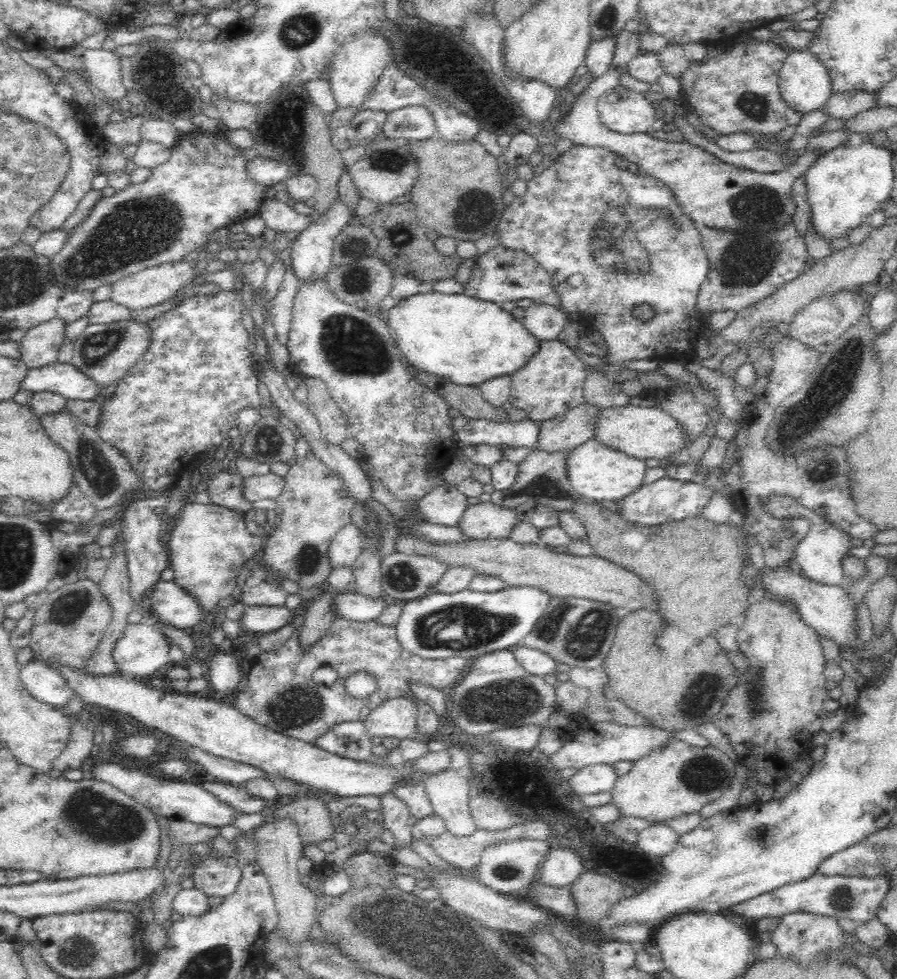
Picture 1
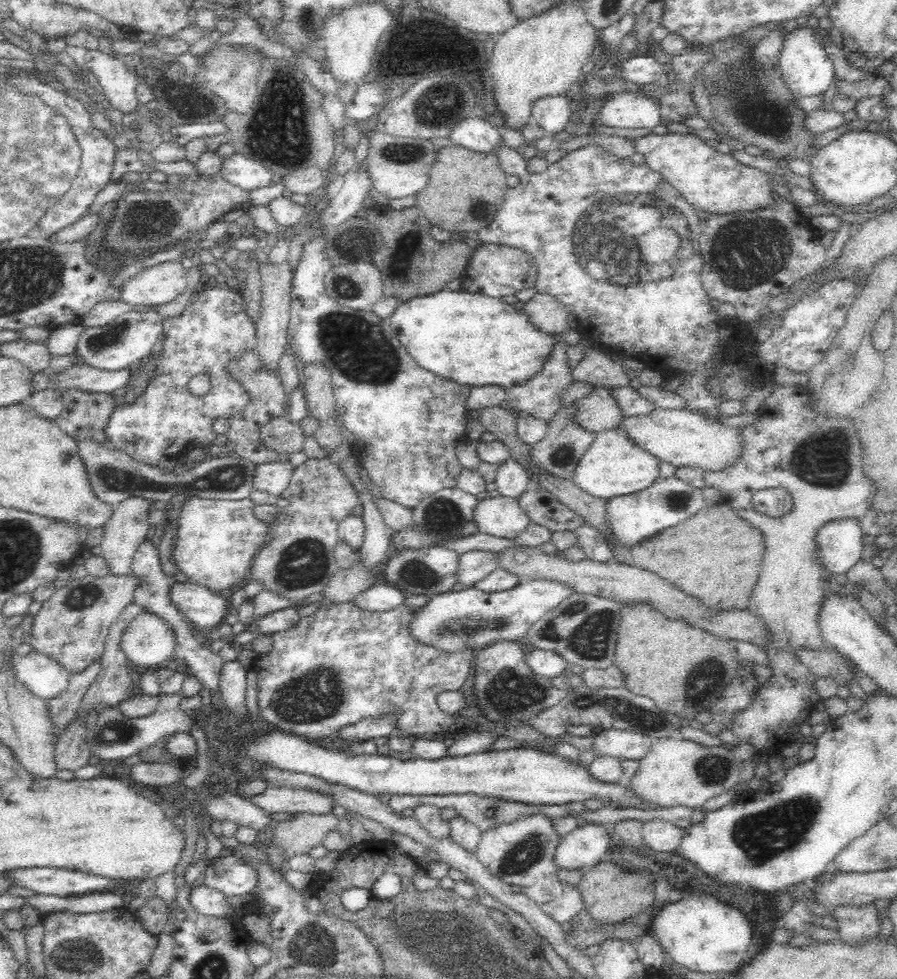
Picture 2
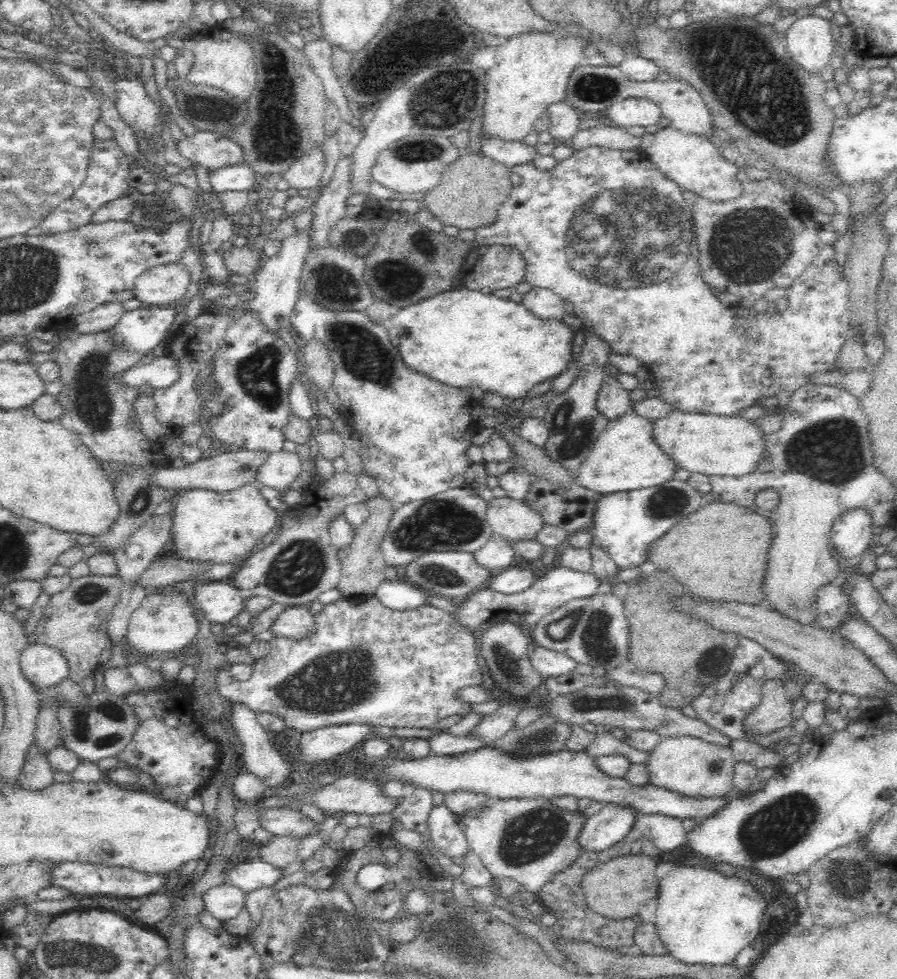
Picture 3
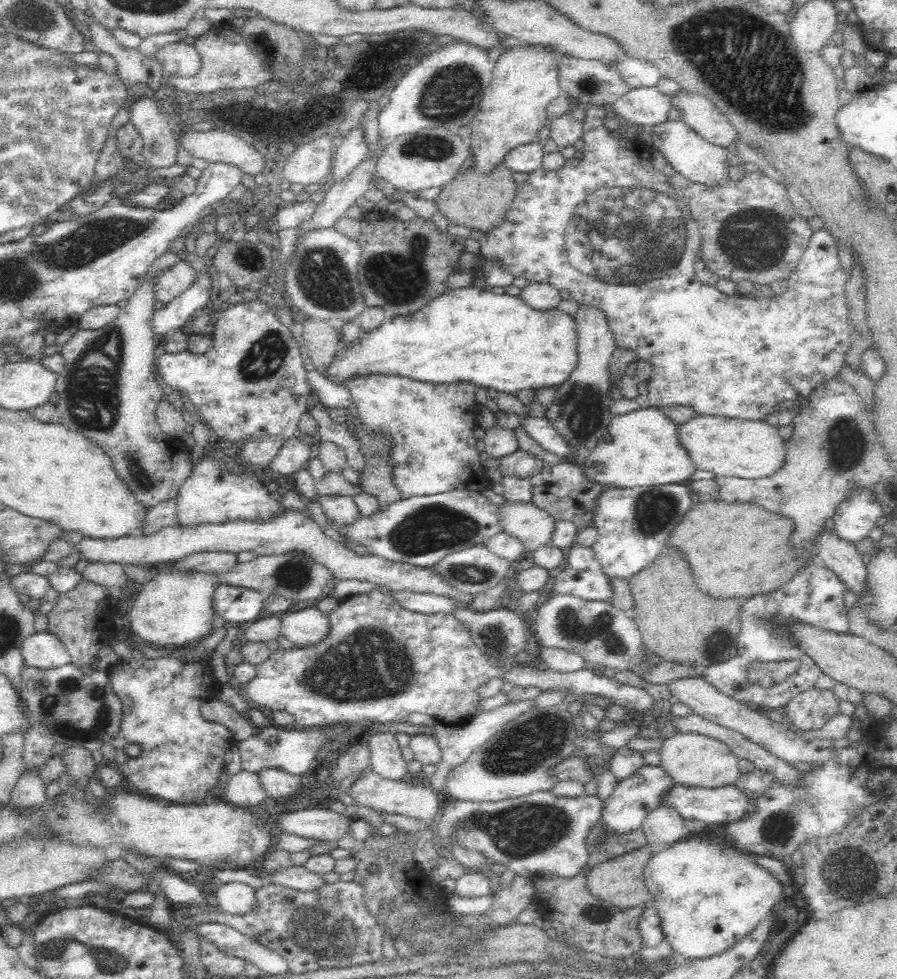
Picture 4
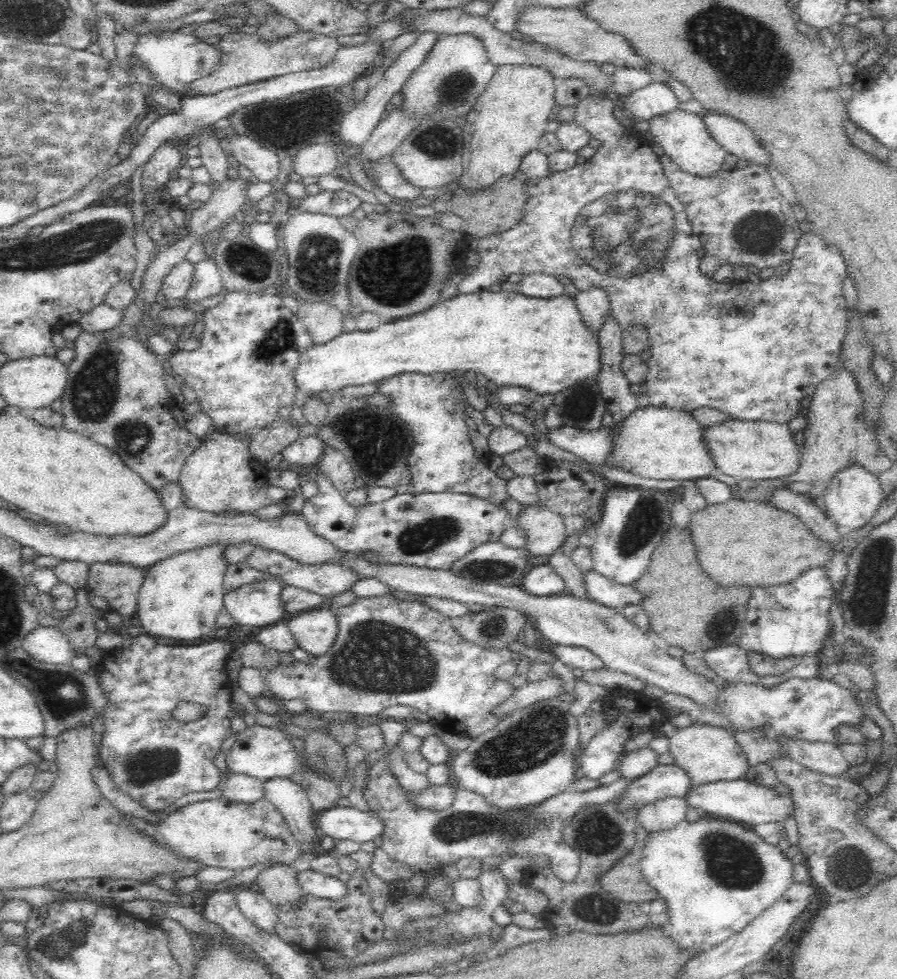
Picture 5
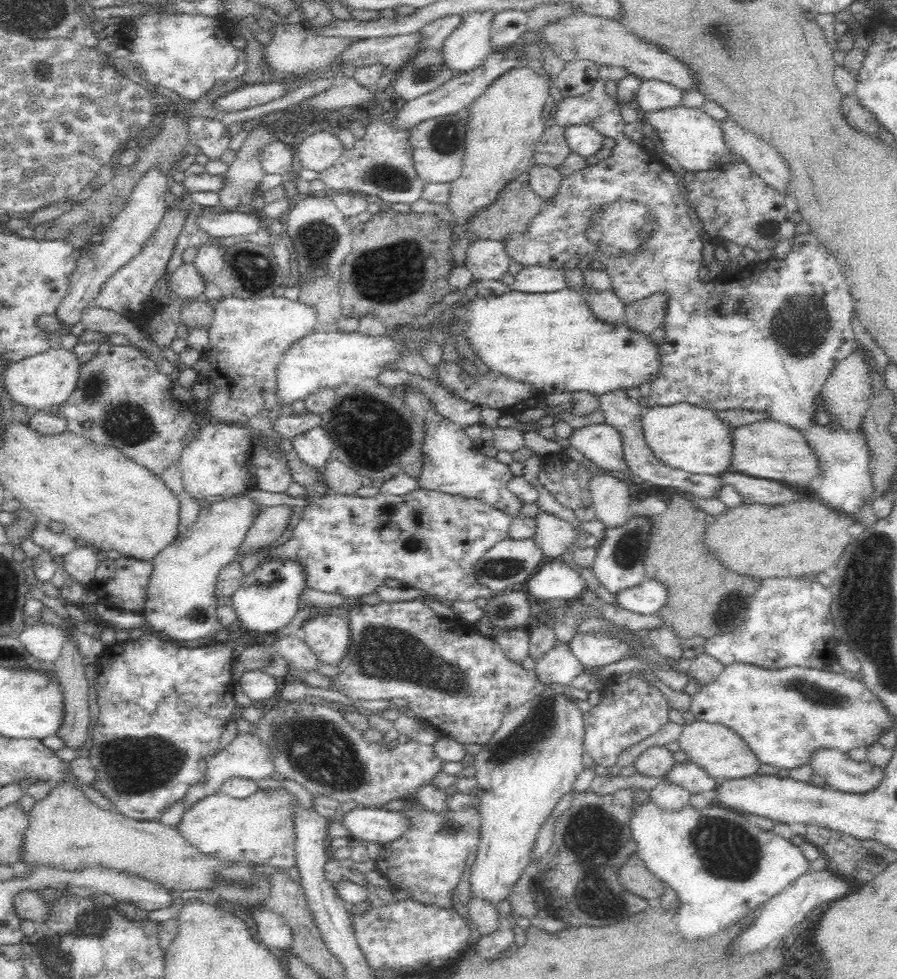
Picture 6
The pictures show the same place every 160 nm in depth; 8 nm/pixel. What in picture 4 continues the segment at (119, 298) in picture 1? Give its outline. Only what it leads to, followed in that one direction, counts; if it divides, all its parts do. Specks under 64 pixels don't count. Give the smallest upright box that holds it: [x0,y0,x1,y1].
[154,261,196,303]

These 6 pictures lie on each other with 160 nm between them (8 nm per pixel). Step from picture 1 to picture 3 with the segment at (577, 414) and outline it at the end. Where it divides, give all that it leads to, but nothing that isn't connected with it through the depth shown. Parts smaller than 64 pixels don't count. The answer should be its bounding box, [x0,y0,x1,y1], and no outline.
[596,374,630,421]

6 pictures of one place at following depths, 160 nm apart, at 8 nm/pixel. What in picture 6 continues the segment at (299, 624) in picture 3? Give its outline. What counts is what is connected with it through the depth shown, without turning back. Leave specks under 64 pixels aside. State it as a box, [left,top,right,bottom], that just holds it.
[304,614,350,666]

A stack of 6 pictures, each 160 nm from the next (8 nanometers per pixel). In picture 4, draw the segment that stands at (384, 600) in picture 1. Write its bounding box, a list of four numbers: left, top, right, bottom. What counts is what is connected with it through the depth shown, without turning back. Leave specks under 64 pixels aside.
[392,592,459,614]

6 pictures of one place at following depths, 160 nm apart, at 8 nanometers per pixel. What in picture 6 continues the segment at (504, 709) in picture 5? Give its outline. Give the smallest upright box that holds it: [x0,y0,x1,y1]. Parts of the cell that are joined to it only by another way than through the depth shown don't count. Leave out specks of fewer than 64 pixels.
[535,642,585,687]

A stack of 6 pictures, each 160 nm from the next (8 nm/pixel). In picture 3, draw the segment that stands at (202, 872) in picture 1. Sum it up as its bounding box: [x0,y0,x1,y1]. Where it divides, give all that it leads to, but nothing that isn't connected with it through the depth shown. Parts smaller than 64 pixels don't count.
[226,858,286,892]

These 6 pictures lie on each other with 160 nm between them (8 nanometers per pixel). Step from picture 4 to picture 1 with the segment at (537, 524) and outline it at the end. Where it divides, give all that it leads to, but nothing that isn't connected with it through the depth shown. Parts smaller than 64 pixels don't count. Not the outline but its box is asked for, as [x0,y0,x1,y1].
[458,501,518,540]

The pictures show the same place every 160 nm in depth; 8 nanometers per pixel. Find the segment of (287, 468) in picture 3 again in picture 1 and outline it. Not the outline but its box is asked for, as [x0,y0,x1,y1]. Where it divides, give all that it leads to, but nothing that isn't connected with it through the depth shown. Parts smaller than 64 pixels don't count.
[244,468,285,501]

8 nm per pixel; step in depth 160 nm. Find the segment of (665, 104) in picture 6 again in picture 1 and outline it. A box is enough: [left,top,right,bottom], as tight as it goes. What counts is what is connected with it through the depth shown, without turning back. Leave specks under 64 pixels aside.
[597,86,658,134]

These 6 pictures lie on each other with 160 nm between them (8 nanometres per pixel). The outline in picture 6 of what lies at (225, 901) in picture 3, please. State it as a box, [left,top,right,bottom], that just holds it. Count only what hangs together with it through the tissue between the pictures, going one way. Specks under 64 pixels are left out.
[251,908,294,954]

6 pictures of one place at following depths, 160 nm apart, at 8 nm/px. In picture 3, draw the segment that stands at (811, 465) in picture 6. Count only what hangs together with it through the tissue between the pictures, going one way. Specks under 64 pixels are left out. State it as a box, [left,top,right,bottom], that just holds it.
[654,410,766,476]

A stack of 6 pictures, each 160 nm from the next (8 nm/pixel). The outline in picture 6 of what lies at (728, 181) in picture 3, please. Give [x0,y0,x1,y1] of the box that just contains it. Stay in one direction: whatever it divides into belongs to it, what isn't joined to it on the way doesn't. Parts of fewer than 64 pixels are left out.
[644,106,729,172]

